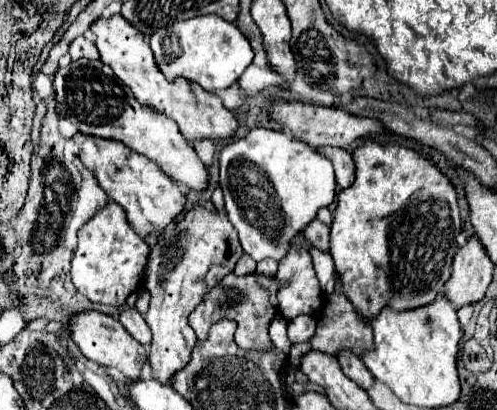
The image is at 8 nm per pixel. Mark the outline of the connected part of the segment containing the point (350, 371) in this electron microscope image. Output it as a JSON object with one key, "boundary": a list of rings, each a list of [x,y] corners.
{"boundary":[[[351,351],[339,355],[339,365],[341,365],[343,373],[345,373],[351,381],[355,381],[357,385],[361,385],[365,391],[369,391],[369,389],[373,387],[373,383],[375,383],[373,375],[367,371],[367,367],[363,365],[363,361],[361,361],[359,357],[355,357]]]}

